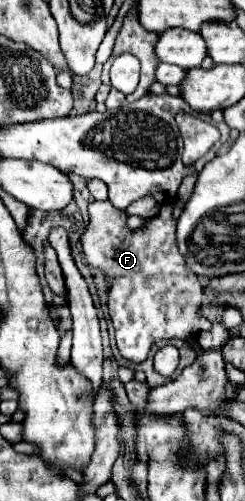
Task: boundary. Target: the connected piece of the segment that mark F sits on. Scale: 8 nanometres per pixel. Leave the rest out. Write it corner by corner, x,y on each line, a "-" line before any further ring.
93,201
89,205
89,225
81,233
83,255
89,267
95,267
105,273
107,307
109,307
111,323
115,327
115,341
119,353
127,361
143,363
149,355
151,345
163,339
181,339
195,349
197,357
203,353
203,349
197,345
197,333
211,327
211,321
205,319
201,313
203,285
199,277
185,267
183,255
175,245
175,227
177,227
177,219
173,217
171,203
163,203
159,215
149,219
141,229
129,229
127,213
115,209
111,201

